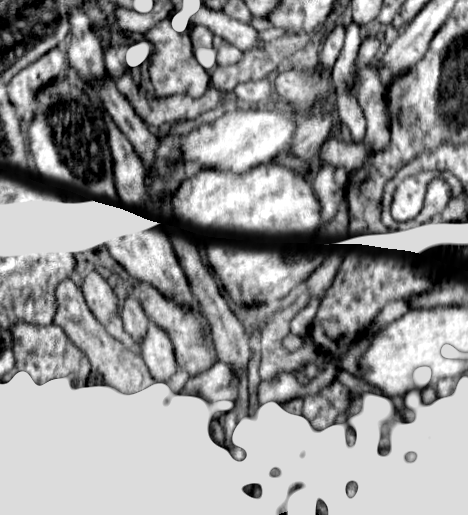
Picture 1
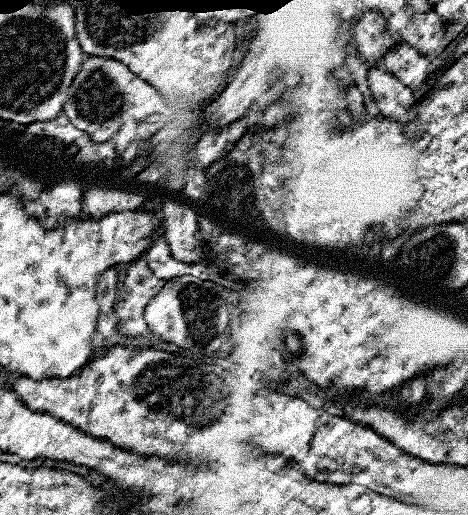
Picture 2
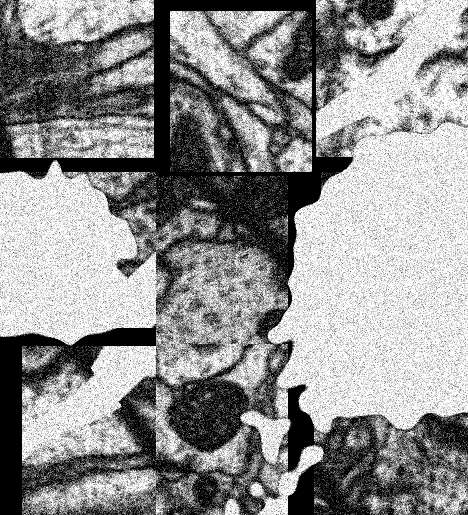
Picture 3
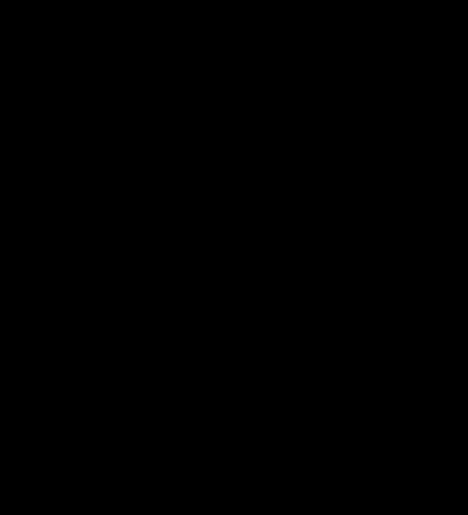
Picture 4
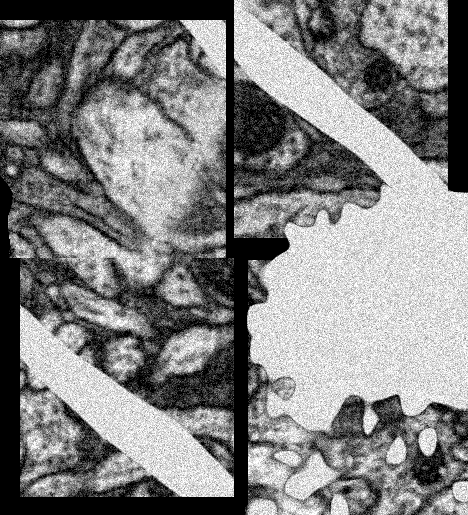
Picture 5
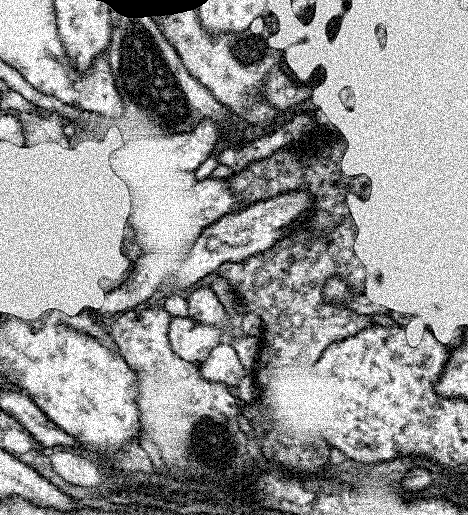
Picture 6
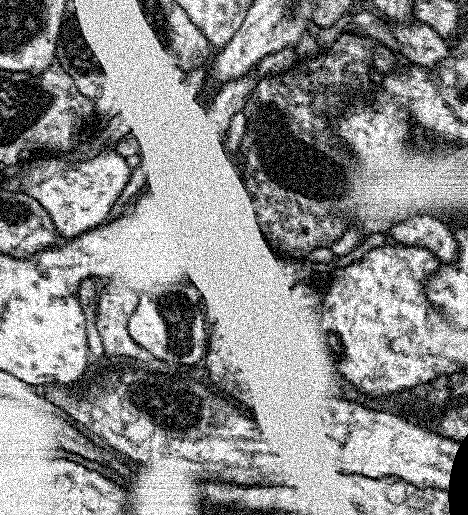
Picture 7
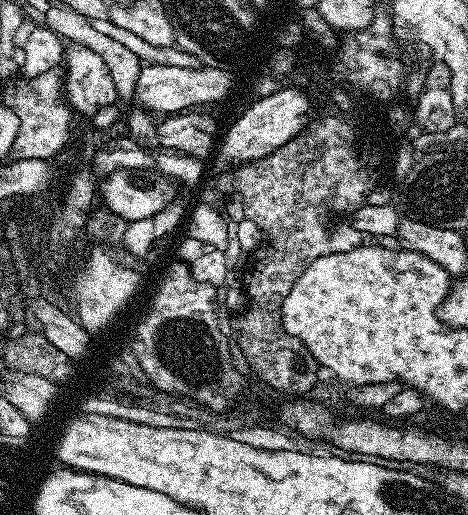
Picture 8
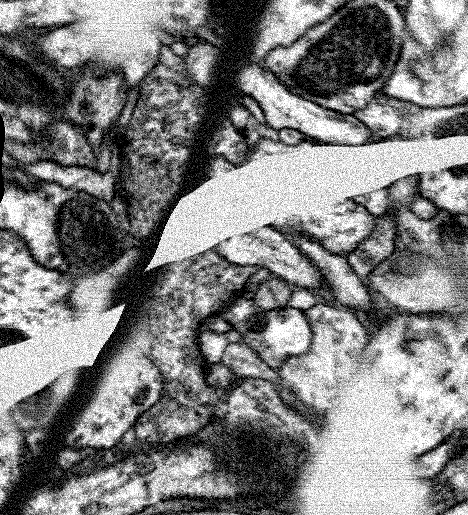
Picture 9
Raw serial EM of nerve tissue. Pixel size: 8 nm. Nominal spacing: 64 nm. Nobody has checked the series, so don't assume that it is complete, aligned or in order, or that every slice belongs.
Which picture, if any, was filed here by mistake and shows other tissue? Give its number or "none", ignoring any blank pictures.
1

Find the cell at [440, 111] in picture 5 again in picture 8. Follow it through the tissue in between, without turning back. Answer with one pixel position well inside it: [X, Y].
[377, 396]

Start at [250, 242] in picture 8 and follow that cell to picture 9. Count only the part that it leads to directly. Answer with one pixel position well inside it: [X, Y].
[213, 322]

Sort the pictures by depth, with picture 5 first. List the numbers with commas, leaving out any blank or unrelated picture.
5, 8, 6, 9, 3, 7, 2

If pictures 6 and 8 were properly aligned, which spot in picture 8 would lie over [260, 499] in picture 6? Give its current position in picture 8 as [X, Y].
[246, 410]

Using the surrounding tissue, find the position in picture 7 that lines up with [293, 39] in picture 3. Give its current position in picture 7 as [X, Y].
[177, 29]

